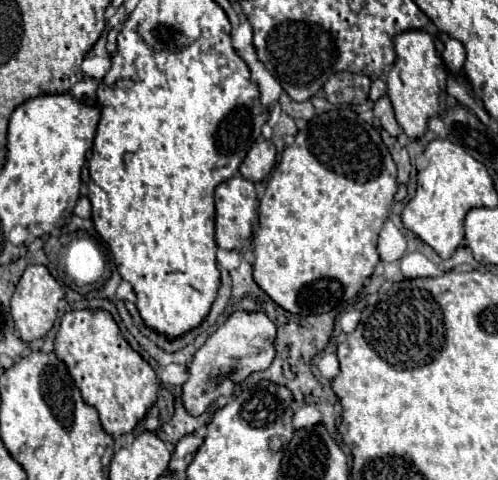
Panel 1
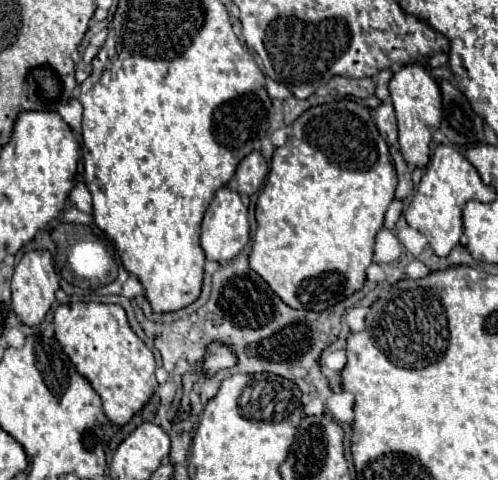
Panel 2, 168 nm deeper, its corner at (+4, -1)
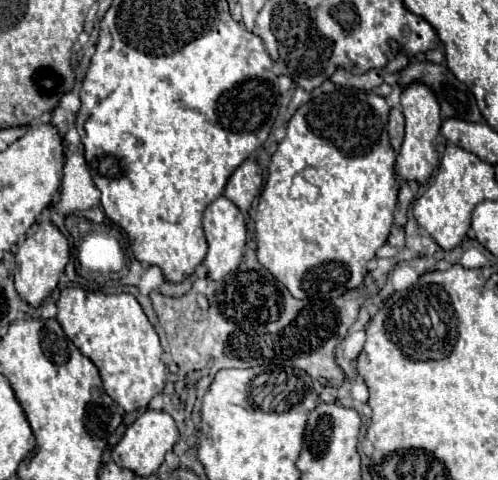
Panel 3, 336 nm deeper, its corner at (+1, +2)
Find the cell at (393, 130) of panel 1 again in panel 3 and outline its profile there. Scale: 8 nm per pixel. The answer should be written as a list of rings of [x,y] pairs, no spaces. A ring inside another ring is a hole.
[[[398,108],[390,110],[388,116],[388,136],[390,136],[390,144],[394,148],[394,152],[400,150],[400,144],[404,140],[404,116]]]

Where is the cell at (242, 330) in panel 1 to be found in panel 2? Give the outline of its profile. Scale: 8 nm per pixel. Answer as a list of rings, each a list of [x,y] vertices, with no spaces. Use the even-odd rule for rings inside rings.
[[[211,345],[209,347],[209,355],[203,363],[207,373],[217,373],[219,369],[227,369],[235,365],[235,355],[225,347],[225,345]]]

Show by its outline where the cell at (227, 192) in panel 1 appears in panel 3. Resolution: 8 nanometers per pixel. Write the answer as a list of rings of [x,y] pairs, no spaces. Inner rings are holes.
[[[226,196],[214,200],[204,212],[204,234],[208,242],[208,254],[204,258],[204,266],[208,268],[208,276],[212,280],[220,280],[240,264],[244,254],[246,222],[244,216],[240,214],[240,208],[234,206],[234,202],[230,202]]]

